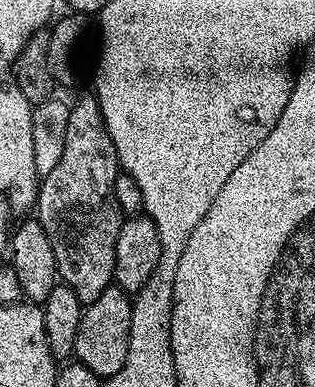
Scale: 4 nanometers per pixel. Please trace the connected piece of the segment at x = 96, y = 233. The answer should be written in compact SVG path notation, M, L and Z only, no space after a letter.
M88 96L69 106L62 158L50 174L40 178L35 206L35 220L51 239L51 251L55 251L58 278L73 289L82 306L114 284L115 239L119 239L123 220L113 190L119 172L117 152L96 96Z

